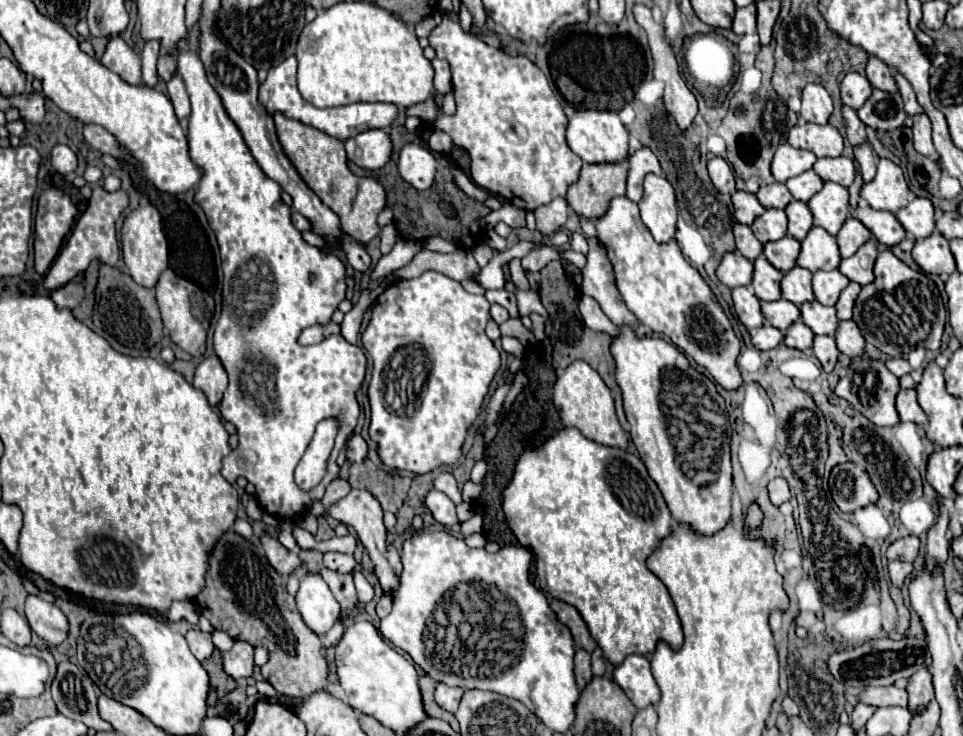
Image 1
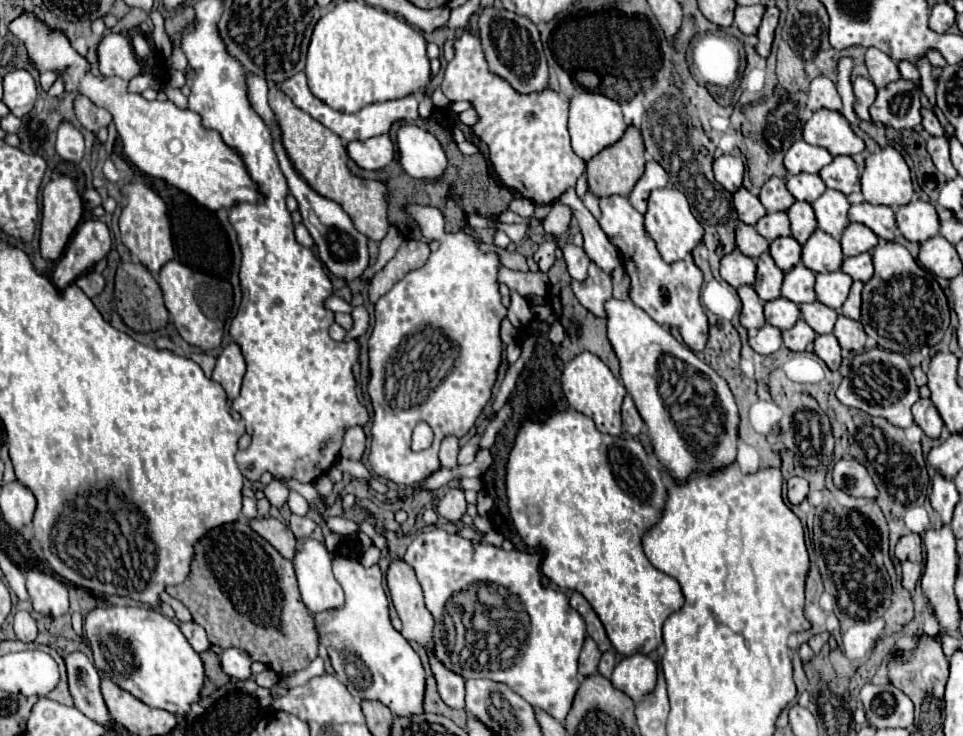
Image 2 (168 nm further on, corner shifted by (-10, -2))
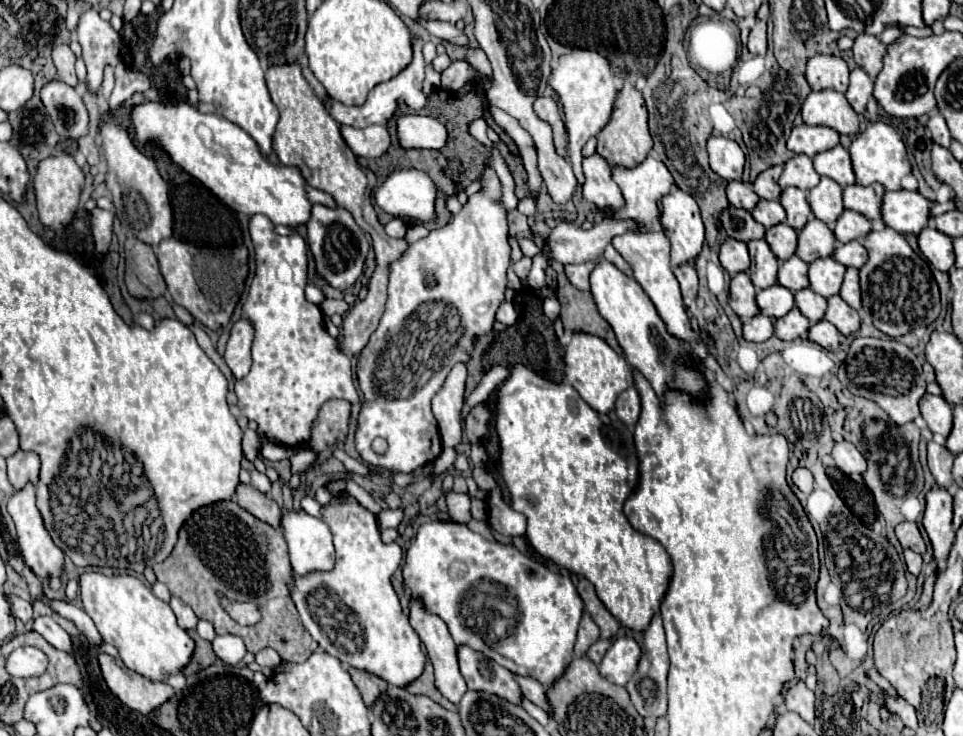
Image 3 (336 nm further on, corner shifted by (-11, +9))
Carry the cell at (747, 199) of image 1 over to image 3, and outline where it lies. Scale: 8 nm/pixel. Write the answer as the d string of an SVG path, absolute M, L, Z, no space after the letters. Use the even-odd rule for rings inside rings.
M729 181L729 185L727 185L727 197L729 197L731 205L747 209L747 211L753 211L755 205L759 203L759 197L753 191L753 187L747 185L747 183L743 183L743 181Z

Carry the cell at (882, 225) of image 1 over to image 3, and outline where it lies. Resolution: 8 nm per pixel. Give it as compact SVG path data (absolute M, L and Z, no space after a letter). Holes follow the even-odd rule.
M875 183L875 185L849 185L843 189L843 205L845 209L857 211L865 215L867 219L875 221L881 219L881 205L883 205L883 193L885 189Z

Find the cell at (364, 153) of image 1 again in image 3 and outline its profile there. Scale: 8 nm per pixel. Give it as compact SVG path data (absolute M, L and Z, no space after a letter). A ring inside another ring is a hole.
M343 125L341 135L355 155L369 157L369 159L381 157L391 143L389 131L385 125L371 125L365 129L355 129L355 127Z

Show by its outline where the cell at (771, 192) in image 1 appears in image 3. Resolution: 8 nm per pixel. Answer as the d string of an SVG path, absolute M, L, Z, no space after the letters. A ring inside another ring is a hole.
M771 167L767 171L763 171L755 183L753 189L761 199L779 199L781 197L781 187L779 187L779 175L781 175L783 167Z

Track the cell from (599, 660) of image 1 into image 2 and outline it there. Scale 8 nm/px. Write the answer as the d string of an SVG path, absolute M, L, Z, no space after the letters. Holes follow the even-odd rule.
M608 650L608 652L604 652L602 658L600 658L598 672L600 672L602 676L610 678L610 674L612 674L612 670L614 670L614 664L616 664L616 652L614 652L614 650Z

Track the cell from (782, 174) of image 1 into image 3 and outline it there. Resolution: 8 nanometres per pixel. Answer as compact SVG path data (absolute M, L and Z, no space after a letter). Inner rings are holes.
M799 125L799 127L793 127L793 131L787 139L787 149L789 151L805 153L807 157L815 157L817 153L829 151L835 145L839 145L839 133L835 133L829 127Z

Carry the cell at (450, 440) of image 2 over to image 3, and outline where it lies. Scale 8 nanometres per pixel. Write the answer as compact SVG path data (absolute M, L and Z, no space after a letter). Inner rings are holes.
M455 365L447 375L443 389L433 397L433 415L439 423L441 441L445 447L457 447L463 435L463 421L461 421L461 407L463 407L463 393L465 393L465 365Z

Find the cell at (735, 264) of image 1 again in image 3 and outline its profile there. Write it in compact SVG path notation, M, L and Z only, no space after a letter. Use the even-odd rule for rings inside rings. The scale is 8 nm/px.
M725 241L721 245L721 253L719 253L719 261L721 265L725 267L725 271L729 275L735 275L735 273L741 273L741 271L747 271L749 269L749 251L747 251L747 245L743 241Z

